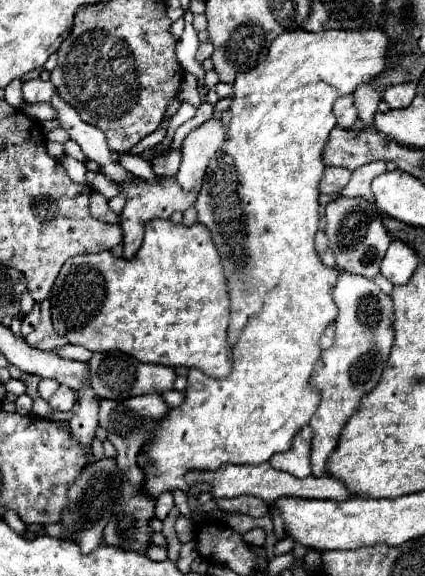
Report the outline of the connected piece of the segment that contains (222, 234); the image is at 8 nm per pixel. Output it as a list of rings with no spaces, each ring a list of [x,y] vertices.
[[[369,29],[369,31],[321,31],[321,33],[309,33],[309,31],[287,31],[283,35],[279,35],[271,47],[267,57],[255,65],[249,71],[237,73],[237,79],[233,83],[233,105],[231,105],[231,127],[227,129],[227,141],[223,143],[223,147],[217,151],[217,155],[209,161],[207,165],[207,173],[203,177],[203,189],[199,191],[199,197],[195,201],[195,209],[197,209],[197,219],[199,223],[203,223],[211,235],[213,241],[219,249],[219,255],[223,259],[223,271],[227,277],[227,287],[229,287],[229,299],[231,299],[231,321],[229,321],[229,335],[227,335],[227,343],[233,355],[233,369],[229,373],[227,379],[219,381],[215,377],[209,377],[205,373],[189,373],[187,375],[187,389],[185,389],[185,401],[181,407],[171,409],[171,413],[159,423],[153,439],[149,441],[149,447],[145,451],[145,455],[151,459],[151,467],[145,471],[145,491],[151,497],[157,497],[163,491],[171,491],[171,489],[183,489],[187,493],[187,483],[185,483],[185,473],[189,469],[199,469],[199,471],[215,471],[225,463],[235,463],[235,465],[259,465],[269,461],[269,457],[273,453],[279,451],[287,451],[291,449],[291,441],[295,439],[295,433],[299,433],[299,429],[303,429],[311,415],[315,413],[317,405],[319,405],[319,391],[311,387],[309,379],[311,373],[315,369],[315,365],[319,363],[321,357],[321,345],[319,339],[323,335],[323,331],[327,329],[327,325],[331,325],[337,317],[337,307],[331,299],[331,289],[337,281],[337,269],[327,267],[319,261],[319,255],[313,247],[313,239],[315,233],[319,229],[319,181],[323,177],[323,161],[321,161],[321,153],[323,153],[323,145],[329,137],[329,131],[335,127],[335,115],[331,113],[331,107],[335,103],[337,97],[341,95],[349,95],[353,93],[353,89],[359,83],[369,81],[371,77],[377,77],[379,73],[383,73],[387,69],[387,53],[389,53],[389,45],[391,45],[391,37],[383,31],[383,29]]]

